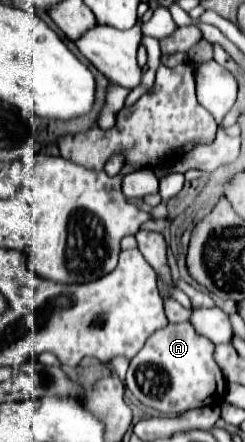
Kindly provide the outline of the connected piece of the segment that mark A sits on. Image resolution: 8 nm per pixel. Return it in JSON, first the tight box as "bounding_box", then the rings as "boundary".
{"bounding_box":[126,322,226,416],"boundary":[[[188,322],[168,324],[166,328],[156,330],[148,338],[144,348],[132,358],[126,374],[126,388],[136,396],[140,404],[164,416],[168,414],[178,416],[194,408],[220,404],[224,400],[226,380],[222,370],[214,362],[212,354],[214,354],[214,344],[208,338],[198,336]]]}

